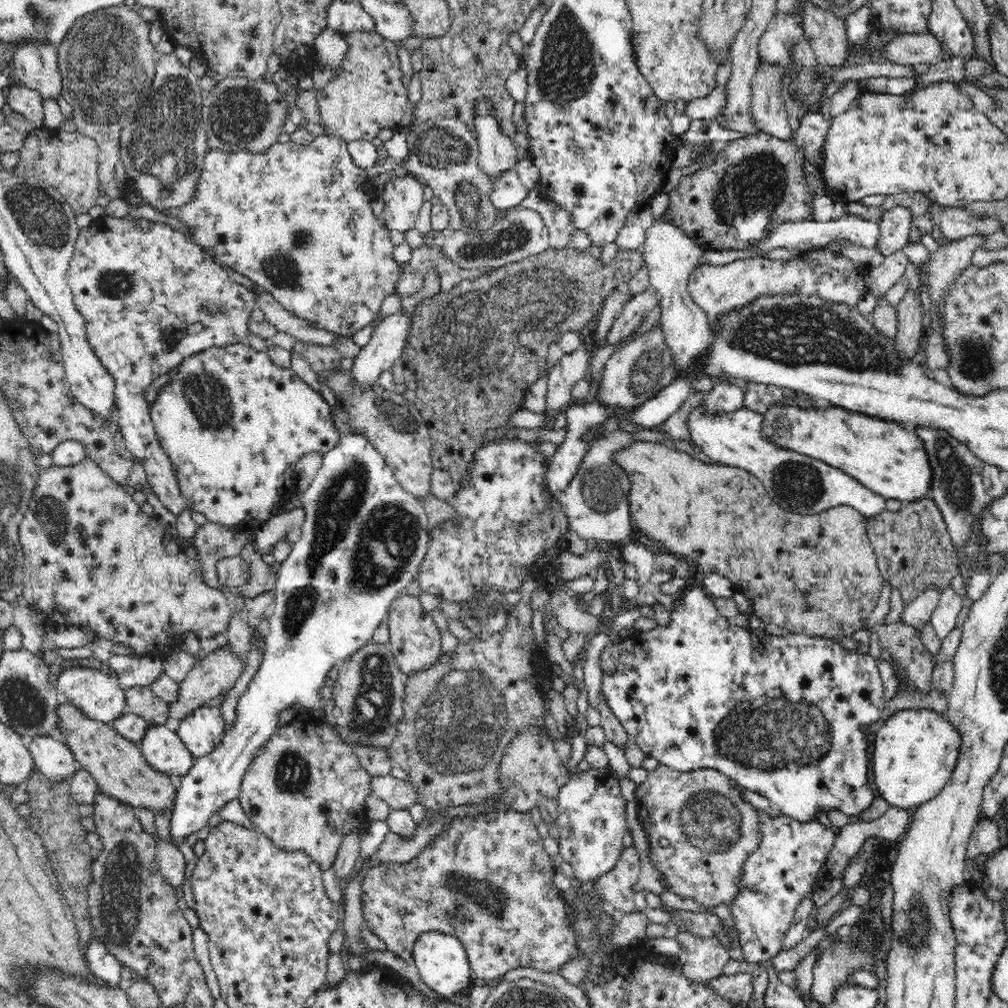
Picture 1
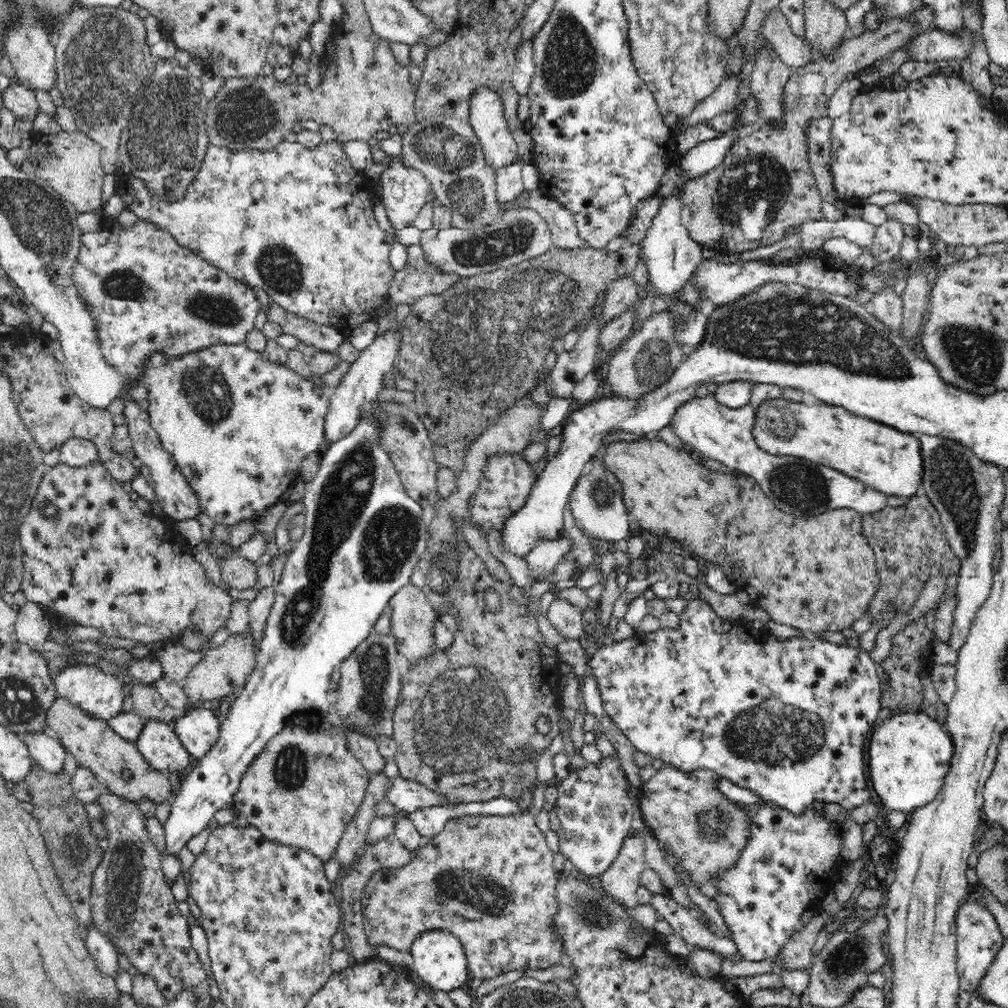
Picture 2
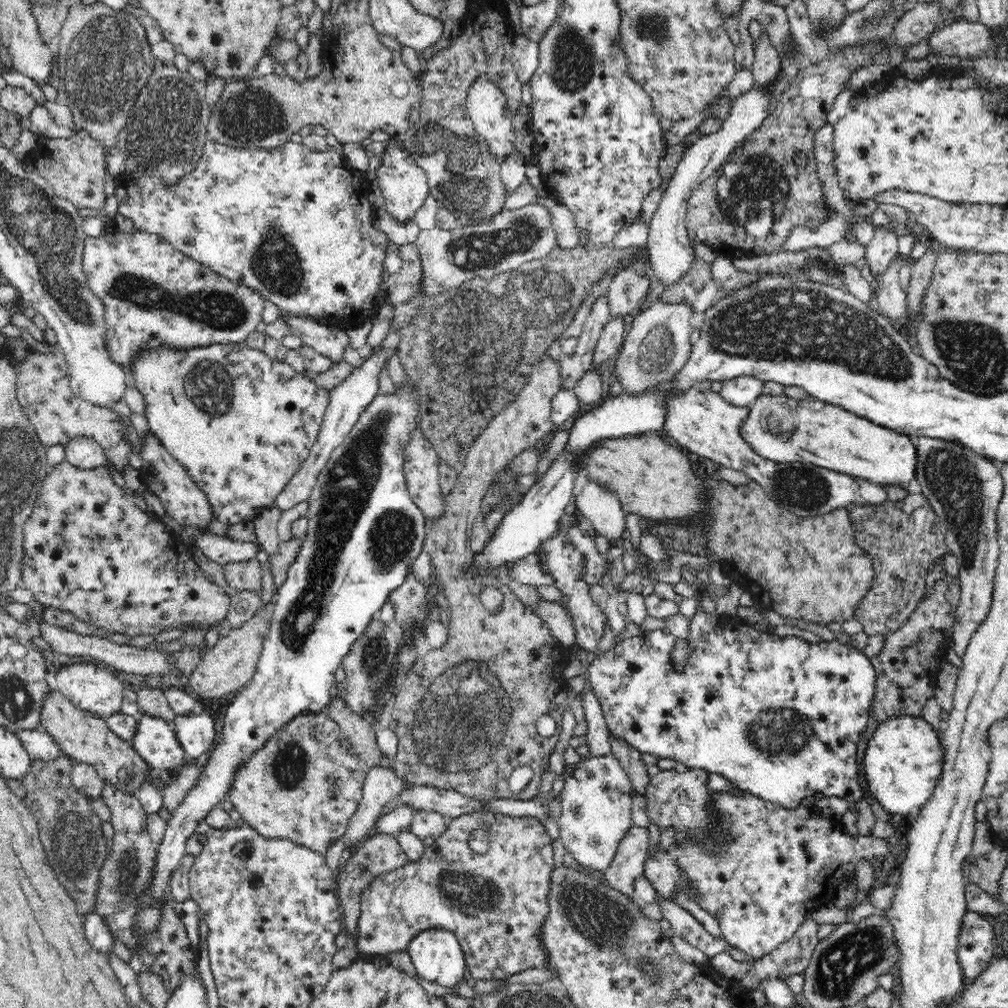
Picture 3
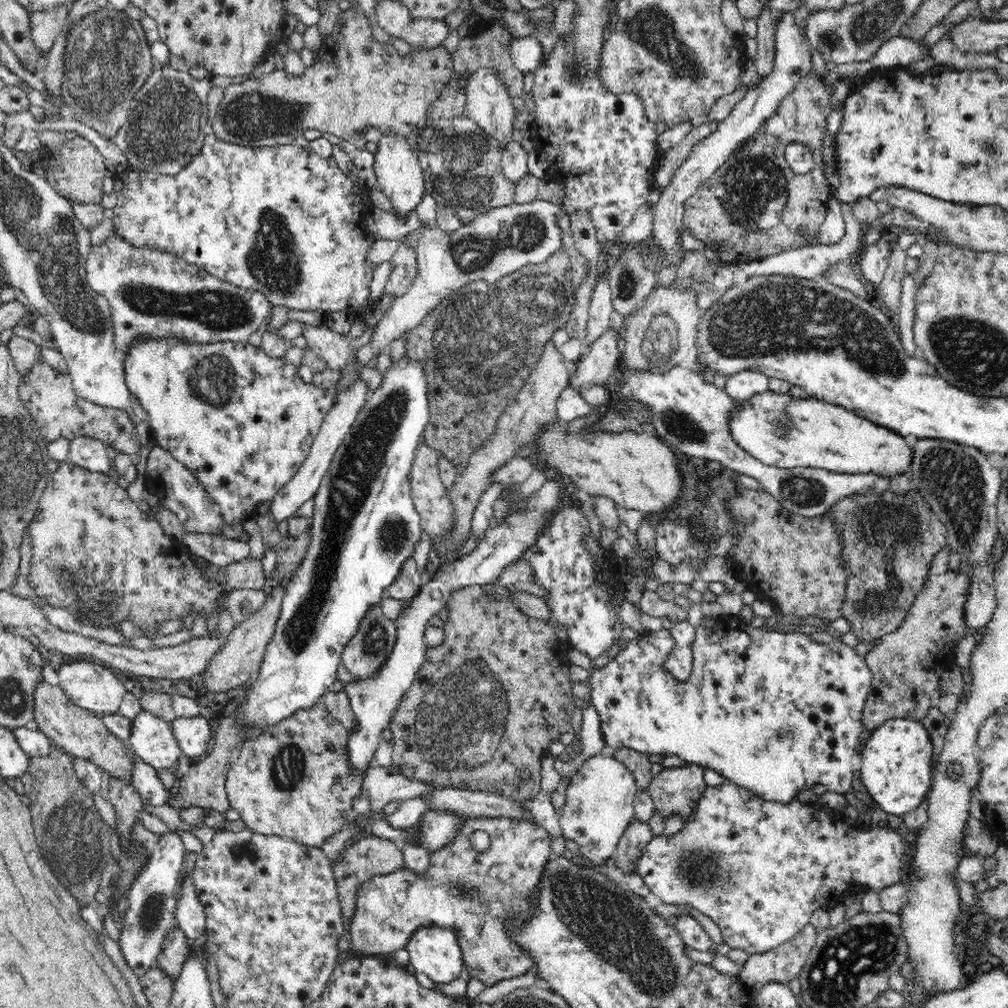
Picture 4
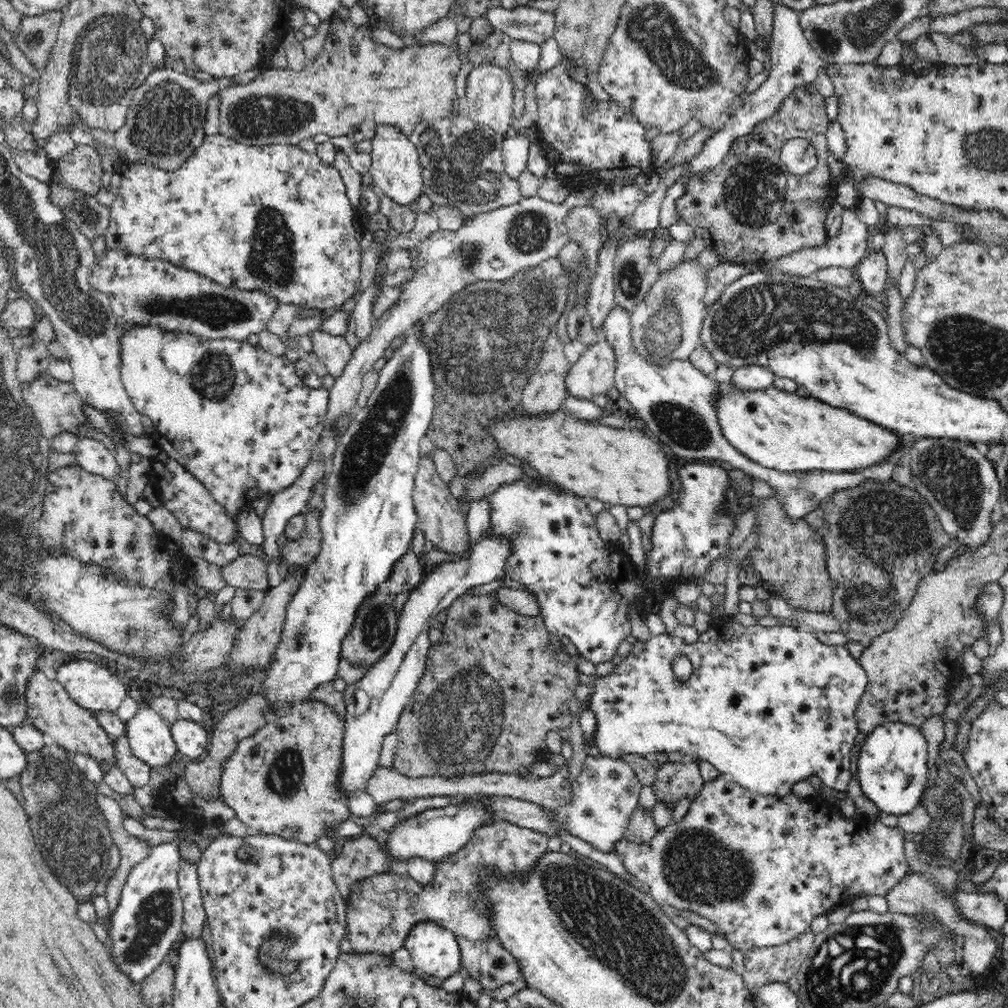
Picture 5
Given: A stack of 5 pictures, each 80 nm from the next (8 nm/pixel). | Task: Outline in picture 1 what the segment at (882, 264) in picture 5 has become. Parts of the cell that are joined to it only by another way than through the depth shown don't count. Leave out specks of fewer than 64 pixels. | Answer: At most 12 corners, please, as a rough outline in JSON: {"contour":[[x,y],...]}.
{"contour":[[904,206],[884,212],[878,252],[890,256],[908,243],[912,212]]}

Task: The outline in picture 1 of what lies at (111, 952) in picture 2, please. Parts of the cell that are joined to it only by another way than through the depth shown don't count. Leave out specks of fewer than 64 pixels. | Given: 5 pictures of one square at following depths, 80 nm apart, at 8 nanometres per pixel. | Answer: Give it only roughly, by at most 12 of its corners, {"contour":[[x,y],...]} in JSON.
{"contour":[[92,936],[85,950],[88,968],[99,982],[121,986],[122,966]]}

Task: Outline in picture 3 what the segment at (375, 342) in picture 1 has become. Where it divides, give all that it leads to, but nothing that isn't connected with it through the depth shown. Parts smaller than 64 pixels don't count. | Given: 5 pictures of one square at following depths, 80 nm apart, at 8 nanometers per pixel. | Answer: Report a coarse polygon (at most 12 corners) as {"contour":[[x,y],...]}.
{"contour":[[392,352],[374,353],[330,391],[311,453],[276,497],[305,504],[331,452],[377,395]]}

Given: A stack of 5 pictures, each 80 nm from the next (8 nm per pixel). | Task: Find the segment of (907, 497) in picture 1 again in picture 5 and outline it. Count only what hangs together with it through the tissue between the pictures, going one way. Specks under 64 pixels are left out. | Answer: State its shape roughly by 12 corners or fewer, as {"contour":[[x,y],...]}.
{"contour":[[719,392],[724,438],[780,472],[856,472],[899,436],[812,396]]}

